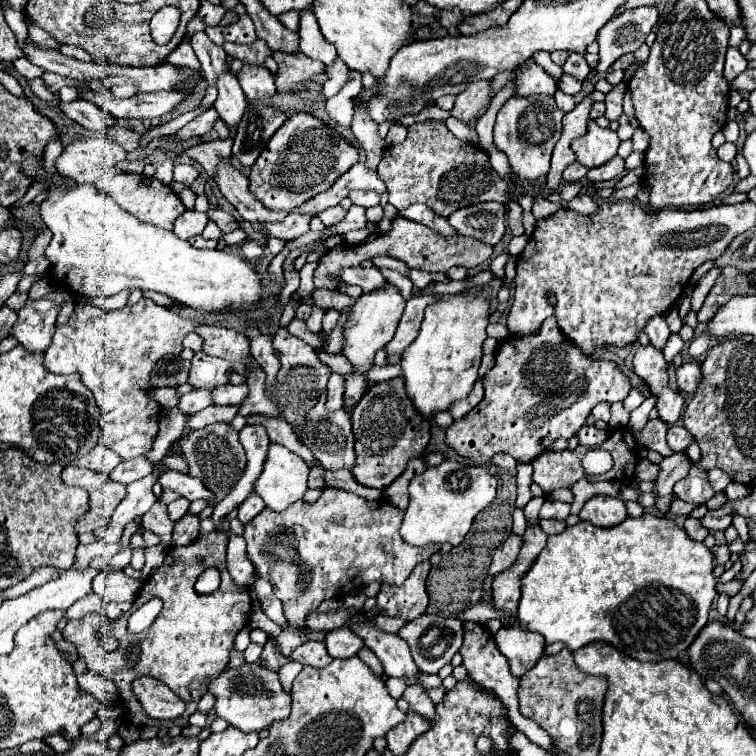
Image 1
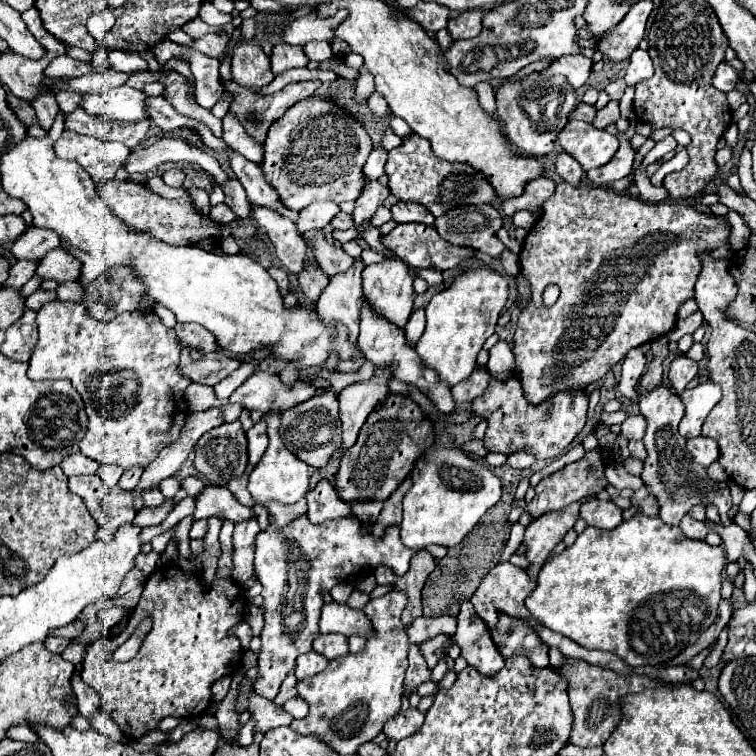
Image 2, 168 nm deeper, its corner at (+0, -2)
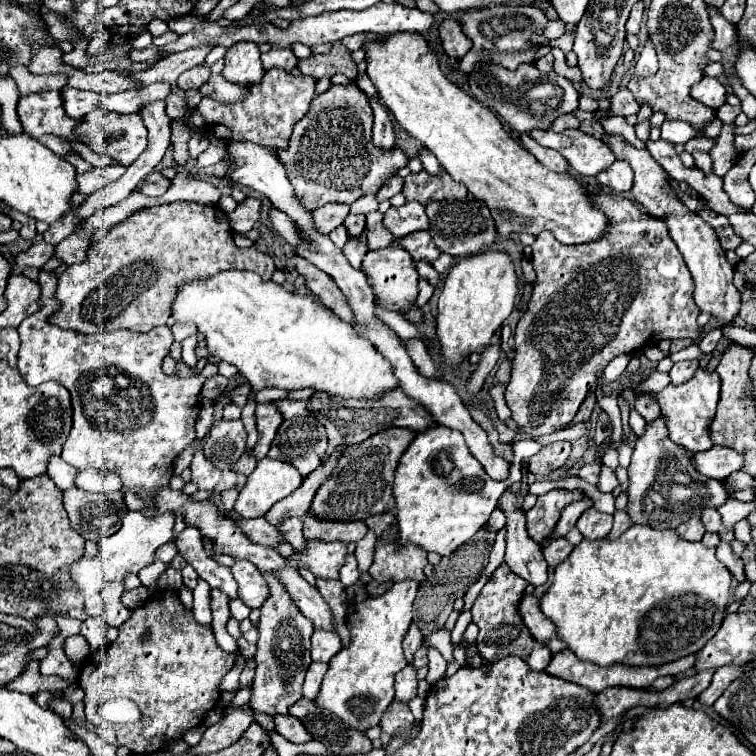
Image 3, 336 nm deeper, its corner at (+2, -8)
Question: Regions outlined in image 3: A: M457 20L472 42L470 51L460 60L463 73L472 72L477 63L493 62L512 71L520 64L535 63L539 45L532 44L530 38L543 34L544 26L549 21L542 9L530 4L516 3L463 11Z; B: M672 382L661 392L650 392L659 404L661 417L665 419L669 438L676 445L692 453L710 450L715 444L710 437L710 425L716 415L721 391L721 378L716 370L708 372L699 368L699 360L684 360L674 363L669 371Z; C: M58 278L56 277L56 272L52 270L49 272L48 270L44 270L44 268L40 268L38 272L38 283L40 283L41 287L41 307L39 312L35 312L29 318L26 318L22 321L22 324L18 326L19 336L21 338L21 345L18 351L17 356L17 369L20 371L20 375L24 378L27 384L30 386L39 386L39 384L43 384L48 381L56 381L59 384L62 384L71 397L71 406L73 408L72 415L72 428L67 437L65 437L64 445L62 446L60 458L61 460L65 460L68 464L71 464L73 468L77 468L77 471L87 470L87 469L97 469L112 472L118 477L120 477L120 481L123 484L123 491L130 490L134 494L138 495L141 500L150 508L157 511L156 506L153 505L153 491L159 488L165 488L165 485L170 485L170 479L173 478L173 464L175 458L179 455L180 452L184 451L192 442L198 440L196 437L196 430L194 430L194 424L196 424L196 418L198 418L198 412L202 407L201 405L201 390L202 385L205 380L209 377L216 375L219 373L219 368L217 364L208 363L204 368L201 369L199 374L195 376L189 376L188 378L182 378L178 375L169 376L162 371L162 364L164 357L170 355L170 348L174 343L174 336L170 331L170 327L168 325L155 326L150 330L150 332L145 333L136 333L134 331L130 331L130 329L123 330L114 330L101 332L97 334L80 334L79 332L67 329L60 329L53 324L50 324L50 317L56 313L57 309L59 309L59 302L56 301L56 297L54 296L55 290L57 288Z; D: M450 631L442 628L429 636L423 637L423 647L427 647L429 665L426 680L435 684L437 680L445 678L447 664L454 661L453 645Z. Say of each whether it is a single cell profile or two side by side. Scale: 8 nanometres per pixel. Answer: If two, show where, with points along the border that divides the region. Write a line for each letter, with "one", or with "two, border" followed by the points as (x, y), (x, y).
A: one
B: two, border (699, 369), (689, 379), (681, 383), (671, 383)
C: one
D: two, border (427, 647), (433, 646), (447, 663)

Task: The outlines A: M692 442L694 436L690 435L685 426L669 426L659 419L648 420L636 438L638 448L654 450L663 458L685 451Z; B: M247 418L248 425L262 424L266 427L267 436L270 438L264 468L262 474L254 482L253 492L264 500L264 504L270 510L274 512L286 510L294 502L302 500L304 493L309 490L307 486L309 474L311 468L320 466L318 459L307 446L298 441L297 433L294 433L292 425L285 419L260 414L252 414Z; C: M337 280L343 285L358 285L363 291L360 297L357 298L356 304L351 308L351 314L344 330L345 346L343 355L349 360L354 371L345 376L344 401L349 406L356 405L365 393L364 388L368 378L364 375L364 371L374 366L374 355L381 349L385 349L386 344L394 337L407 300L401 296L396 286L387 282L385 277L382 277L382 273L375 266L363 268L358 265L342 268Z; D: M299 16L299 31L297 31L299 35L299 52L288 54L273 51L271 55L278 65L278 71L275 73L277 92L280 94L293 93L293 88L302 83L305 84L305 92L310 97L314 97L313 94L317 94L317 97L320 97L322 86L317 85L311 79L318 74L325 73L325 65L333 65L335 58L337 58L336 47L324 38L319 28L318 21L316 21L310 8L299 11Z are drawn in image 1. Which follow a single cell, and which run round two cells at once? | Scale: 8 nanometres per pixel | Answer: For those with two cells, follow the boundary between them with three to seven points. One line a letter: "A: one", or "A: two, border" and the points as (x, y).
A: two, border (669, 426), (666, 430), (666, 442), (674, 452)
B: two, border (270, 441), (282, 443), (295, 453), (310, 469)
C: two, border (386, 280), (383, 286), (363, 293)
D: two, border (299, 52), (301, 51), (325, 64)

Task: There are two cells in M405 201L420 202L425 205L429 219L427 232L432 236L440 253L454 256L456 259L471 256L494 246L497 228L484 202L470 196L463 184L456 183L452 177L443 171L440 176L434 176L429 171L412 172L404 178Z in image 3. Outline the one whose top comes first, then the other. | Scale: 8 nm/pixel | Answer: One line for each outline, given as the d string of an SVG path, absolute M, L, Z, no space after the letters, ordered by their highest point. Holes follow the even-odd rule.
M429 171L412 172L404 178L405 201L426 204L427 200L463 199L470 196L463 184L456 183L452 177L443 171L440 176L434 176Z
M473 196L463 199L427 200L425 212L429 219L427 232L432 236L440 253L454 256L456 259L471 256L494 246L497 228L484 202Z

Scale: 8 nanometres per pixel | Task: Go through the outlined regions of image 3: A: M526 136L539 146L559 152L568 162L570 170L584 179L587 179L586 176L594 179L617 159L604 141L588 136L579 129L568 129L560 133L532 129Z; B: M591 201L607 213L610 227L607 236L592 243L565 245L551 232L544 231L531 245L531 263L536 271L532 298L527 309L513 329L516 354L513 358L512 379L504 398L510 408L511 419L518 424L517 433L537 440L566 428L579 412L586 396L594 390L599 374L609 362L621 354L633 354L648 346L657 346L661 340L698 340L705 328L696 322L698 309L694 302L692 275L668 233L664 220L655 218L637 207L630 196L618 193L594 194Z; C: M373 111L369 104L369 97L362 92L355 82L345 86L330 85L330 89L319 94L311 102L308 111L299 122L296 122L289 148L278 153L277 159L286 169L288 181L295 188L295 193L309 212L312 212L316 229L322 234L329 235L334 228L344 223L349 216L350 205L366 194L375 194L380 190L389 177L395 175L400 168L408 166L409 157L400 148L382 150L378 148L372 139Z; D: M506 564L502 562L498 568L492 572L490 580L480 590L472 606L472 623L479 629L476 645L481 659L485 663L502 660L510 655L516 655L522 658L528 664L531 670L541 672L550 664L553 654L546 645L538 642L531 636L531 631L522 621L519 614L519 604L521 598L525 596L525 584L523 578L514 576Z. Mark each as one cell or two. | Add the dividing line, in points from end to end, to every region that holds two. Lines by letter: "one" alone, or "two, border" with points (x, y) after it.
A: one
B: one
C: two, border (349, 205), (332, 200), (328, 203), (323, 203), (311, 211)
D: one

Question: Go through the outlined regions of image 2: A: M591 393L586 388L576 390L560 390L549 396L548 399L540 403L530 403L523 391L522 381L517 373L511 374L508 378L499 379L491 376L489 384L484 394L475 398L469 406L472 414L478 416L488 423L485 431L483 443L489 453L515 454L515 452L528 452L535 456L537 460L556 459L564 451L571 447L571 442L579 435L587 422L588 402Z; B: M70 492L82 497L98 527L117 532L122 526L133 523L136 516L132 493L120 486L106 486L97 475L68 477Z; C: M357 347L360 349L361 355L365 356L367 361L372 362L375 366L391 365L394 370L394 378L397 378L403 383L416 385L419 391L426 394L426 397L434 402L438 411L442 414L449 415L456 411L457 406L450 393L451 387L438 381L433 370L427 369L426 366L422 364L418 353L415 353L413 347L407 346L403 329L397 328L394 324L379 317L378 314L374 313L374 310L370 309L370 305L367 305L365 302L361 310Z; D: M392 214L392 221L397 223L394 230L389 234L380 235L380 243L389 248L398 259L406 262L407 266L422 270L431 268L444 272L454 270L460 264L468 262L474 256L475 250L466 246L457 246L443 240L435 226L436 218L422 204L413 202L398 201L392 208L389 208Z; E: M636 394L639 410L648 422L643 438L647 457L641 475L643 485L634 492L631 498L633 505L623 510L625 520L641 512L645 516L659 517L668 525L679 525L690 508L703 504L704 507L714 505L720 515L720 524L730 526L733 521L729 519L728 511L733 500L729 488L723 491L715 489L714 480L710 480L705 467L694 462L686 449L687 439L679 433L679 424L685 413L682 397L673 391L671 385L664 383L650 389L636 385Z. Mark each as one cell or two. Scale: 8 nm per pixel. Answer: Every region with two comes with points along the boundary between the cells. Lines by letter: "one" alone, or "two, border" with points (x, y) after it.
A: one
B: one
C: one
D: two, border (397, 224), (418, 222), (432, 227)
E: two, border (643, 485), (648, 488), (649, 492), (657, 500), (659, 516)

